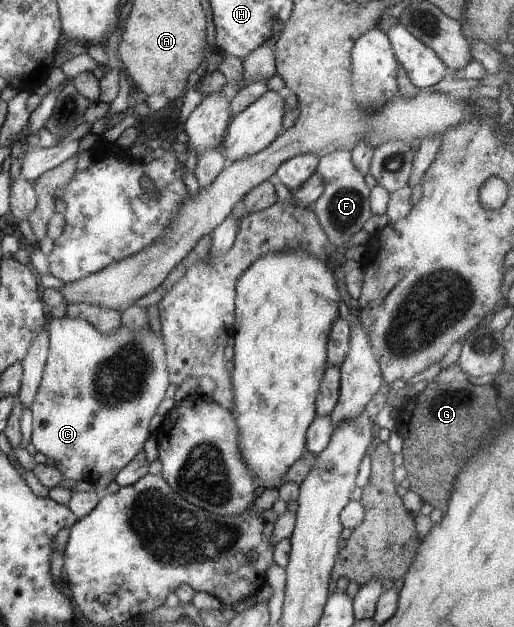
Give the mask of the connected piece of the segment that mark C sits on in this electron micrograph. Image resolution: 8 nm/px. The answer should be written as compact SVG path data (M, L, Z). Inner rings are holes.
M65 317L51 319L47 335L47 359L29 407L32 413L30 443L37 452L55 461L63 479L93 484L101 475L113 477L142 449L150 435L151 416L155 415L169 385L161 335L149 329L129 331L123 325L113 333L99 333L87 321Z

